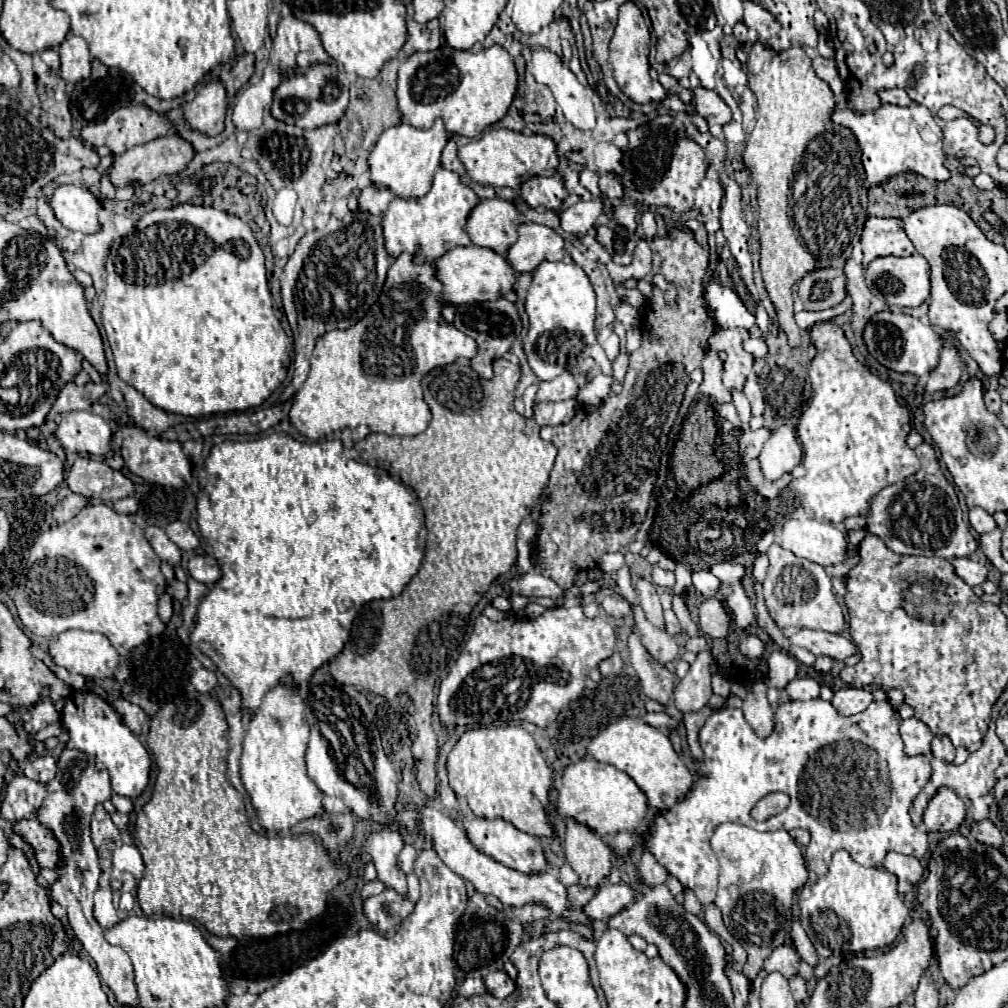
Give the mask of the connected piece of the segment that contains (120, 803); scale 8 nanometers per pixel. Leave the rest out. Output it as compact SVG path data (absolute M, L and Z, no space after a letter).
M112 794L112 804L114 804L116 810L122 812L122 814L130 814L130 812L134 810L132 800L130 800L130 798L124 798L124 796L118 796L118 794Z

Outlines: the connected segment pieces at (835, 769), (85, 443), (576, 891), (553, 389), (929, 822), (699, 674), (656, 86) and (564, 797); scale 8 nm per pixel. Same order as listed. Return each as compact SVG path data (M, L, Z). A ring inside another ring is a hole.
M812 698L806 702L790 700L780 704L774 716L774 732L764 740L752 734L752 728L746 724L740 708L714 710L698 734L700 746L704 750L704 760L696 762L700 780L694 782L684 800L680 800L672 810L656 814L652 820L652 836L646 840L644 848L650 850L656 860L682 882L684 888L694 890L702 906L712 904L716 898L720 866L710 848L710 838L716 826L722 822L750 826L758 832L806 828L812 836L810 844L806 846L806 862L810 864L808 868L818 876L826 876L830 858L836 850L848 850L852 858L862 866L880 866L886 852L890 850L916 858L922 858L928 852L926 834L912 824L908 808L932 776L930 758L922 754L904 754L904 744L898 732L900 720L888 702L872 702L864 712L856 716L840 716L838 710L822 698ZM770 792L788 794L788 810L768 818L766 822L754 822L750 818L750 810Z
M84 410L68 412L56 428L56 438L66 450L104 456L110 452L112 428L98 414Z
M574 884L574 886L568 888L568 898L570 898L570 904L574 908L584 908L594 898L596 892L598 892L598 888L588 888L588 886L582 886L582 884Z
M564 372L560 376L556 376L550 382L542 382L536 394L536 402L560 402L560 400L568 400L574 398L578 392L578 382L570 372Z
M940 790L924 812L924 824L930 832L956 832L964 818L966 806L952 790Z
M700 652L696 656L696 660L690 664L688 674L678 682L678 686L674 688L674 704L680 712L694 712L700 710L708 704L710 696L712 696L712 686L710 686L710 670L708 666L712 664L712 654L710 652Z
M624 2L618 12L616 32L610 40L610 64L614 68L614 78L620 86L620 90L638 104L646 104L650 100L662 102L666 98L664 86L658 80L652 80L648 74L648 70L650 70L648 46L650 46L650 30L644 22L640 8L634 2Z
M586 758L570 764L564 770L558 796L558 812L562 816L576 818L576 822L584 822L600 836L608 836L624 830L636 830L648 812L648 800L646 794L626 772L610 764L602 764L594 758Z

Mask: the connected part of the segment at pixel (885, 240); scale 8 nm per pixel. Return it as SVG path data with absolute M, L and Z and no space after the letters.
M868 216L862 232L862 264L868 266L880 256L912 256L914 244L904 234L902 220Z

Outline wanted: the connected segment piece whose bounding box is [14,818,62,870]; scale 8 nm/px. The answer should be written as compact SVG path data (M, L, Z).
M36 818L32 820L24 820L24 822L16 822L14 824L14 832L22 834L26 838L26 842L34 848L36 852L36 860L42 868L50 868L56 870L62 862L62 854L60 854L60 844L54 838L54 834L40 824Z

